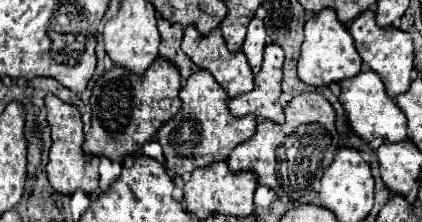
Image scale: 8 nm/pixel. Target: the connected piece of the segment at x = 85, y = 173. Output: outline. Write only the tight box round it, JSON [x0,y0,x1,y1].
[44,95,98,195]

